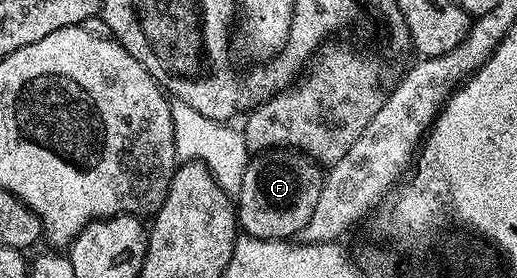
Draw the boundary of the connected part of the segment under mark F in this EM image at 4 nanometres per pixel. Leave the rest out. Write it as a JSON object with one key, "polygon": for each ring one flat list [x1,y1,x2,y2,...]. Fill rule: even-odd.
{"polygon":[[274,148,254,153,235,196,237,225,250,238,268,242,296,239,303,224,315,213,315,203,319,201,324,183,322,167,300,150]]}

